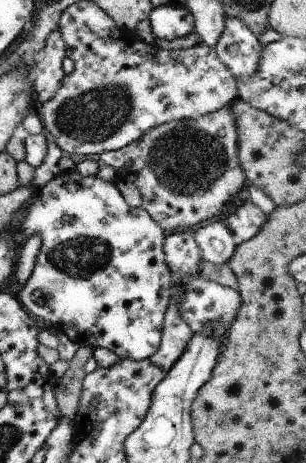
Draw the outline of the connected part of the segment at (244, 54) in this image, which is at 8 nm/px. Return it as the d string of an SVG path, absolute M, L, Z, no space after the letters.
M237 18L225 19L224 30L213 51L236 80L248 78L257 71L261 46Z

